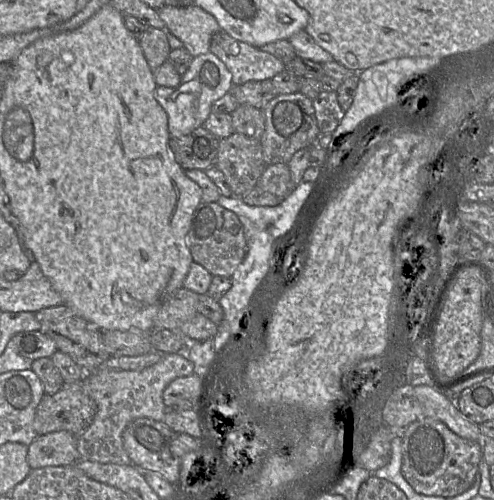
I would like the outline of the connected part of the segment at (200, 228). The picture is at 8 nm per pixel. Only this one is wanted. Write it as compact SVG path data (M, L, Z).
M201 202L198 205L192 217L187 242L193 261L204 267L212 277L231 278L247 254L242 223L236 214L221 207L217 202Z

